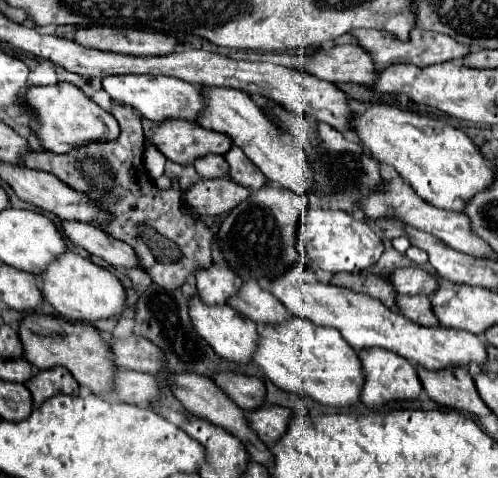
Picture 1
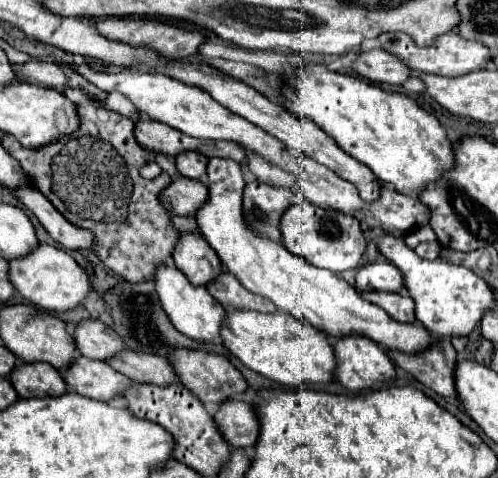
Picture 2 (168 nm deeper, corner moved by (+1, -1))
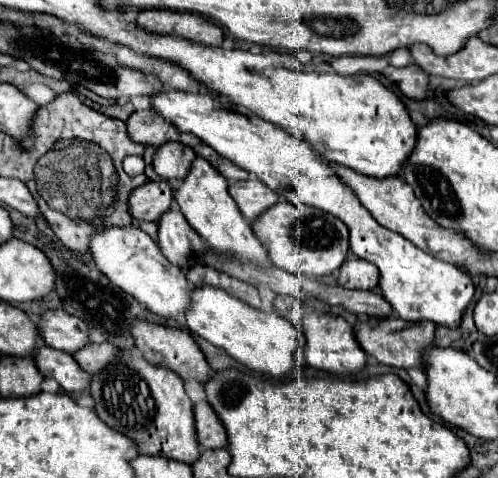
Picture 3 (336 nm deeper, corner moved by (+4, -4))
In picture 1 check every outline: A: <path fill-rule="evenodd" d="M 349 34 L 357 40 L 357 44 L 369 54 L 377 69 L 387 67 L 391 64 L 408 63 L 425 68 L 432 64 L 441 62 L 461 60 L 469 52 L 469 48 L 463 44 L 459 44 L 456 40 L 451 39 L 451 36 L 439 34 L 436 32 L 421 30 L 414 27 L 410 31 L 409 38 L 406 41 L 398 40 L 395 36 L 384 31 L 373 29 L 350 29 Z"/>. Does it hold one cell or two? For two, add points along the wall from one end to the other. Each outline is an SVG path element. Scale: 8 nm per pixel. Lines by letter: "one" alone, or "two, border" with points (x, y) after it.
A: one

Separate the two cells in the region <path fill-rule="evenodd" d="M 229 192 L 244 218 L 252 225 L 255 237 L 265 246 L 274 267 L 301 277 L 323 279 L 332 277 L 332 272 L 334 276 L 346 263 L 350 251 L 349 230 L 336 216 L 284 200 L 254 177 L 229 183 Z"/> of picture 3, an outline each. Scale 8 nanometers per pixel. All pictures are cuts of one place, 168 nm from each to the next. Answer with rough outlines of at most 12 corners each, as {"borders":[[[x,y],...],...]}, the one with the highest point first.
{"borders":[[[254,177],[229,183],[250,224],[283,199]],[[282,199],[251,225],[274,267],[334,276],[350,251],[336,216]]]}

